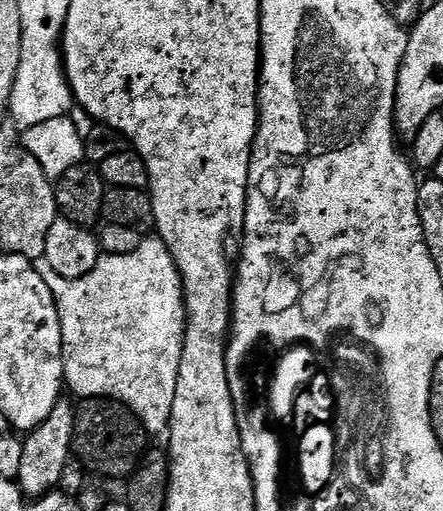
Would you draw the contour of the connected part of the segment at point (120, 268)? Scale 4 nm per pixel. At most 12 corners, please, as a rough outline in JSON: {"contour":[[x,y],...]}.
{"contour":[[160,238],[102,255],[57,303],[65,384],[164,433],[185,337]]}

